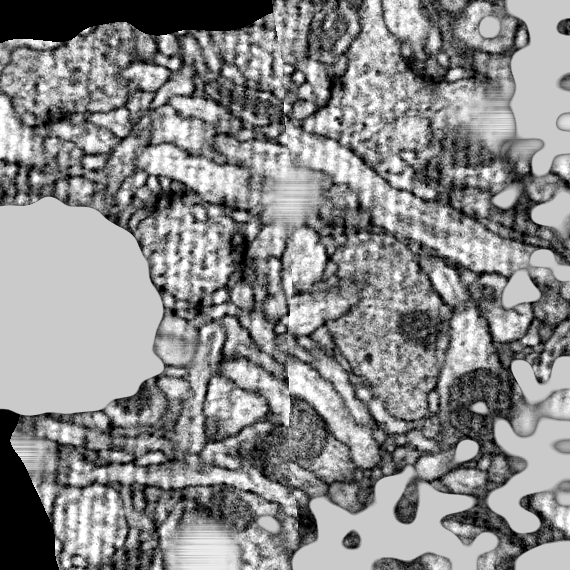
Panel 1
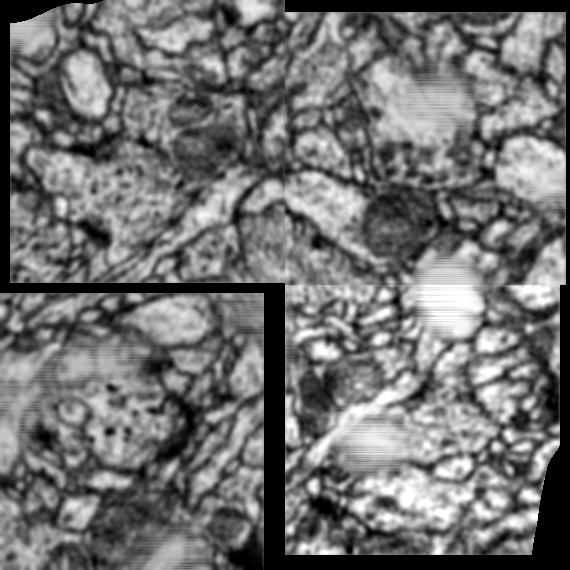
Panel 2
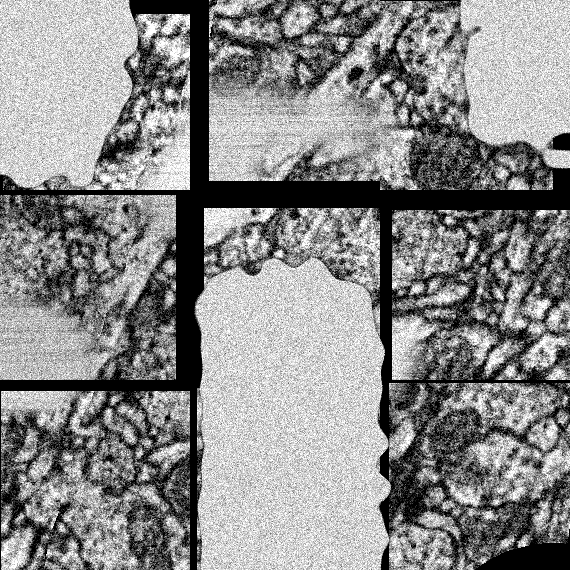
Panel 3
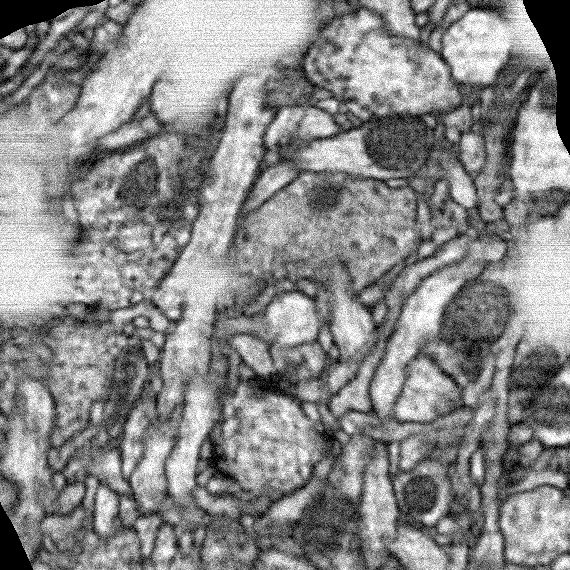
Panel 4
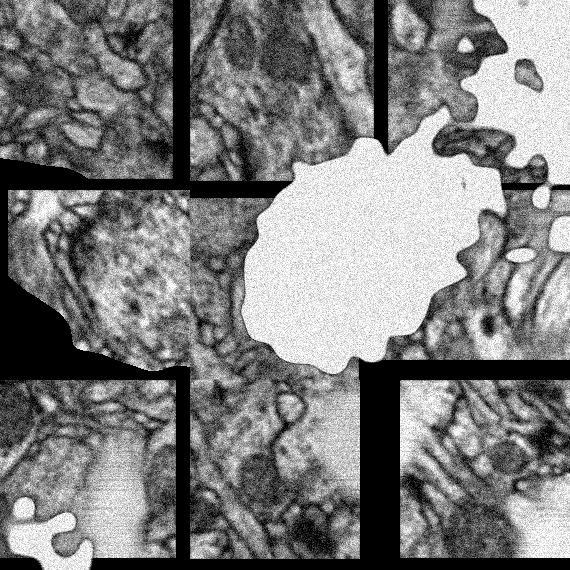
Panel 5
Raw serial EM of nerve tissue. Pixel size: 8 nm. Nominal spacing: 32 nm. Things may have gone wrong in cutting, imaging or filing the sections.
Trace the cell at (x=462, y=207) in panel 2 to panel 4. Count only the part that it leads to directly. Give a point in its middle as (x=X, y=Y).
(x=462, y=118)

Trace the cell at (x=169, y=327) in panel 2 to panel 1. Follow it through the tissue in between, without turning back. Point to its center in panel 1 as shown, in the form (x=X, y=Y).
(x=302, y=255)

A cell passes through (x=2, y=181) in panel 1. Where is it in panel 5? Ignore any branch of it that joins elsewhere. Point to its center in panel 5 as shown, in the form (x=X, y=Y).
(x=468, y=144)

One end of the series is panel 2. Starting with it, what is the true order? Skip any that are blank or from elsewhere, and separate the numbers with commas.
2, 5, 3, 4, 1

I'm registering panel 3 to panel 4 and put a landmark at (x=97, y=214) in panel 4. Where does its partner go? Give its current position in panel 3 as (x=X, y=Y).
(x=159, y=130)

